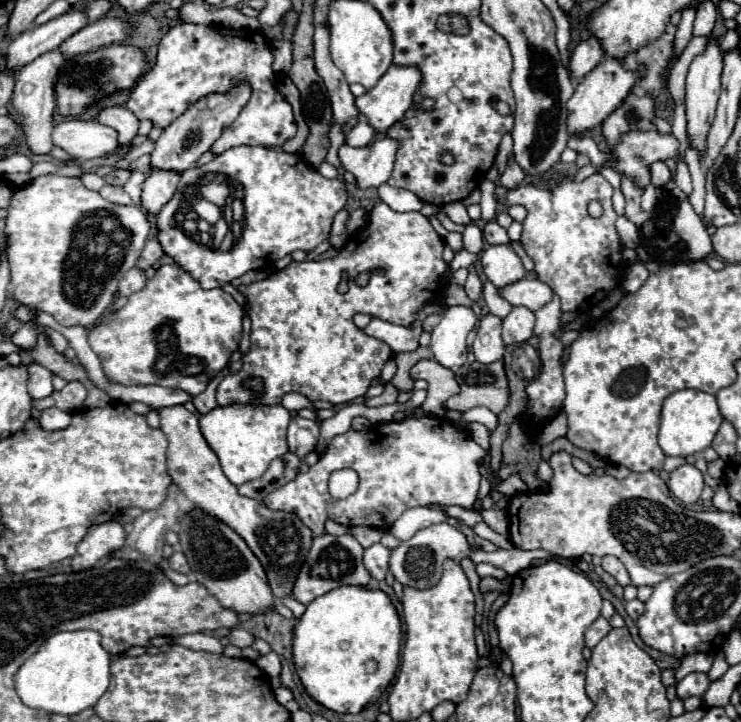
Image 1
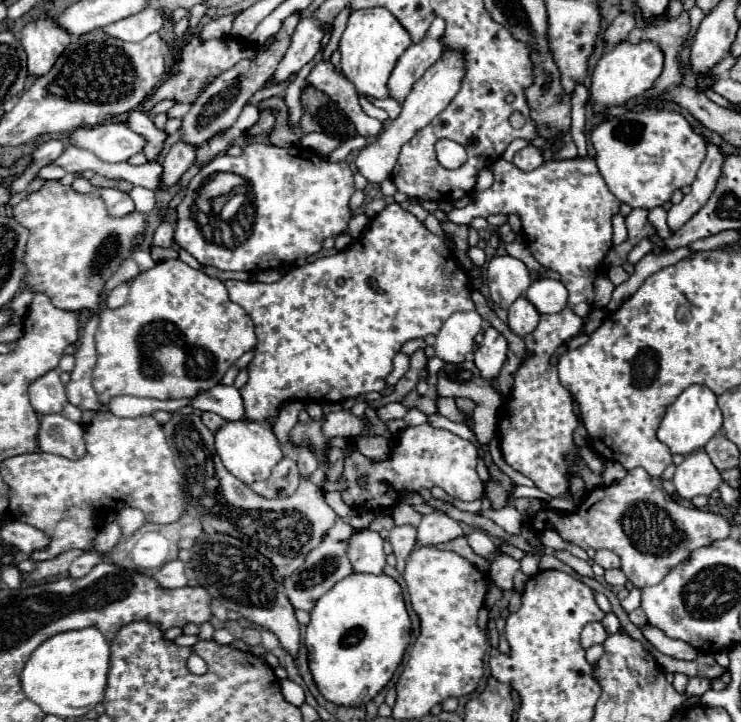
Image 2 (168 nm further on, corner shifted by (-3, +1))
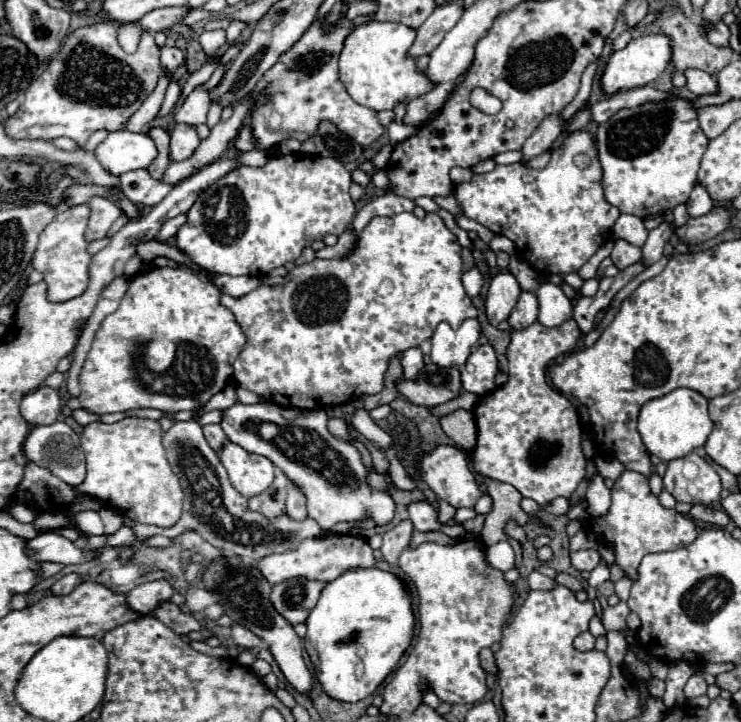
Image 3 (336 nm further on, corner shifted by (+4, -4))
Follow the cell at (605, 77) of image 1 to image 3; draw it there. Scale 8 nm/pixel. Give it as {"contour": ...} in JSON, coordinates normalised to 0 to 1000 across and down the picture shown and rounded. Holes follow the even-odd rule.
{"contour":[[[880,46],[880,48],[864,48],[858,54],[853,54],[839,71],[831,71],[812,104],[812,123],[826,132],[834,126],[845,126],[845,123],[856,123],[856,120],[866,120],[880,115],[883,109],[888,109],[899,93],[904,90],[907,82],[907,54],[899,46]]]}

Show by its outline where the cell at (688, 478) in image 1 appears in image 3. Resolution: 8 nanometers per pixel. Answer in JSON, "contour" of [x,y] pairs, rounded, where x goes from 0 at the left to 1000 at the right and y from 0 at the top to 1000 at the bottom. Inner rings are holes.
{"contour":[[[931,627],[926,633],[901,639],[896,677],[907,683],[912,694],[964,699],[972,697],[974,672],[964,647],[942,627]]]}

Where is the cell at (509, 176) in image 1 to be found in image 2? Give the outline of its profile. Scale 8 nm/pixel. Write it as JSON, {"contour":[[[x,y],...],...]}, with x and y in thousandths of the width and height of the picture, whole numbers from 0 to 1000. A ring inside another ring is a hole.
{"contour":[[[711,202],[706,208],[700,208],[692,219],[692,227],[706,235],[706,238],[714,238],[714,235],[722,235],[733,227],[733,219],[730,219],[730,211],[722,205],[722,202]]]}

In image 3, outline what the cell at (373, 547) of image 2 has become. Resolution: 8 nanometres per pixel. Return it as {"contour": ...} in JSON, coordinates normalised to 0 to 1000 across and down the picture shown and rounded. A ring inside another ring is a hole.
{"contour":[[[443,741],[443,744],[424,744],[424,747],[410,747],[399,760],[383,763],[383,766],[367,766],[354,771],[345,780],[345,788],[359,799],[364,810],[381,807],[394,799],[413,799],[418,805],[435,805],[445,807],[456,796],[462,796],[467,788],[480,788],[480,785],[505,785],[505,766],[497,755],[494,747],[480,744],[480,741]]]}

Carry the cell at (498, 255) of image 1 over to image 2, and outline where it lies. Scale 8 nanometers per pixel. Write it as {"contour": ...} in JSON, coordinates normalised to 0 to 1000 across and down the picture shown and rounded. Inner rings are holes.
{"contour":[[[687,352],[665,355],[657,363],[655,385],[663,402],[663,416],[676,427],[687,427],[700,410],[709,407],[717,393],[709,366]]]}

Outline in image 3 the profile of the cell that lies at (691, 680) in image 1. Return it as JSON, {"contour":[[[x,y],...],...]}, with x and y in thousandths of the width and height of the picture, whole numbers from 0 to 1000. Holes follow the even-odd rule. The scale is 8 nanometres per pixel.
{"contour":[[[937,932],[937,935],[928,940],[926,952],[923,952],[923,963],[926,963],[928,968],[931,968],[931,965],[950,963],[950,960],[953,960],[953,952],[955,952],[955,946],[950,943],[950,938],[942,935],[942,932]]]}

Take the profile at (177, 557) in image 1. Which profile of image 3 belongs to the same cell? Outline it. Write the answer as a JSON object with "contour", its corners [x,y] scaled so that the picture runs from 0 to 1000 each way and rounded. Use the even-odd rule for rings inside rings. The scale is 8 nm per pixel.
{"contour":[[[216,802],[216,805],[205,805],[205,807],[194,807],[194,810],[186,810],[181,813],[173,824],[170,824],[170,838],[178,843],[178,846],[186,846],[189,852],[200,855],[208,849],[208,843],[221,835],[221,832],[229,832],[235,816],[227,805]]]}

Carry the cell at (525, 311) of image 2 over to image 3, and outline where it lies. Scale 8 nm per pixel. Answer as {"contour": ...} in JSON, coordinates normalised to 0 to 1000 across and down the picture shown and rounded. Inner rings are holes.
{"contour":[[[704,403],[694,431],[688,434],[686,447],[691,450],[691,456],[707,456],[713,450],[718,450],[726,439],[726,414],[721,403]]]}

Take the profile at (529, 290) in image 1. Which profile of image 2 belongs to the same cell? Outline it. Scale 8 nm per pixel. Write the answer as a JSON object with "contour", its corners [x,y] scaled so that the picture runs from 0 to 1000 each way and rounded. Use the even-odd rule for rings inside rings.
{"contour":[[[722,388],[709,413],[730,432],[730,435],[749,435],[765,424],[765,402],[754,388]]]}

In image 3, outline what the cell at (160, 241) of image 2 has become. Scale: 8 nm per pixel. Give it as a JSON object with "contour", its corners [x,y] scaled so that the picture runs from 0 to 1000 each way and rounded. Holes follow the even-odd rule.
{"contour":[[[246,295],[246,298],[235,301],[235,303],[227,303],[227,306],[219,312],[216,323],[213,323],[213,334],[224,334],[224,331],[229,331],[232,325],[238,325],[238,320],[240,320],[248,309],[251,309],[251,295]]]}

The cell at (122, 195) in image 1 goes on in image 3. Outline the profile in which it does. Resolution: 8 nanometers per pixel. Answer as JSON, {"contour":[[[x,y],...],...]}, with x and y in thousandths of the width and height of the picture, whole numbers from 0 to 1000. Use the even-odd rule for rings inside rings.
{"contour":[[[124,273],[119,287],[121,287],[121,303],[113,328],[116,334],[140,331],[151,309],[165,298],[165,292],[148,276],[138,276],[138,273]]]}

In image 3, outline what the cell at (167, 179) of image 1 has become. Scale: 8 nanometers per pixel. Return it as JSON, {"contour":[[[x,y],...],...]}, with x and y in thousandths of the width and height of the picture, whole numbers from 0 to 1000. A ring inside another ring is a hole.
{"contour":[[[240,170],[232,179],[229,190],[232,190],[232,195],[229,195],[229,220],[232,223],[254,220],[265,209],[265,204],[270,201],[270,190],[267,190],[262,173]]]}

